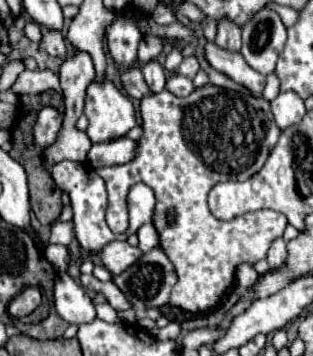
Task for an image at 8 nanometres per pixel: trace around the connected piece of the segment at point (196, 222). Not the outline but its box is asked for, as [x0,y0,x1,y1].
[97,85,287,313]

